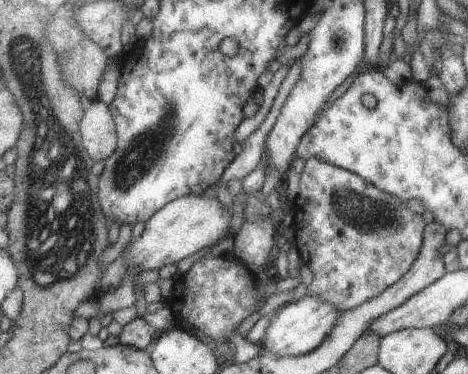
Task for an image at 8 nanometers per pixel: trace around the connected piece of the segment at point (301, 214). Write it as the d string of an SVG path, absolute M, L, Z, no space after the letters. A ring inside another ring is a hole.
M309 158L306 160L304 171L300 177L300 189L298 197L293 201L294 211L294 224L295 229L294 237L296 238L296 247L300 253L302 262L309 266L312 270L315 278L307 286L307 294L313 297L319 297L320 300L330 302L336 309L349 310L363 304L366 300L376 297L381 294L386 288L389 288L395 281L398 281L406 272L409 272L411 265L415 262L415 259L420 253L422 242L424 239L425 222L423 217L411 211L407 205L400 200L398 196L387 193L386 190L367 182L362 176L357 173L345 170L344 168L333 166L328 162L319 160L318 158Z

